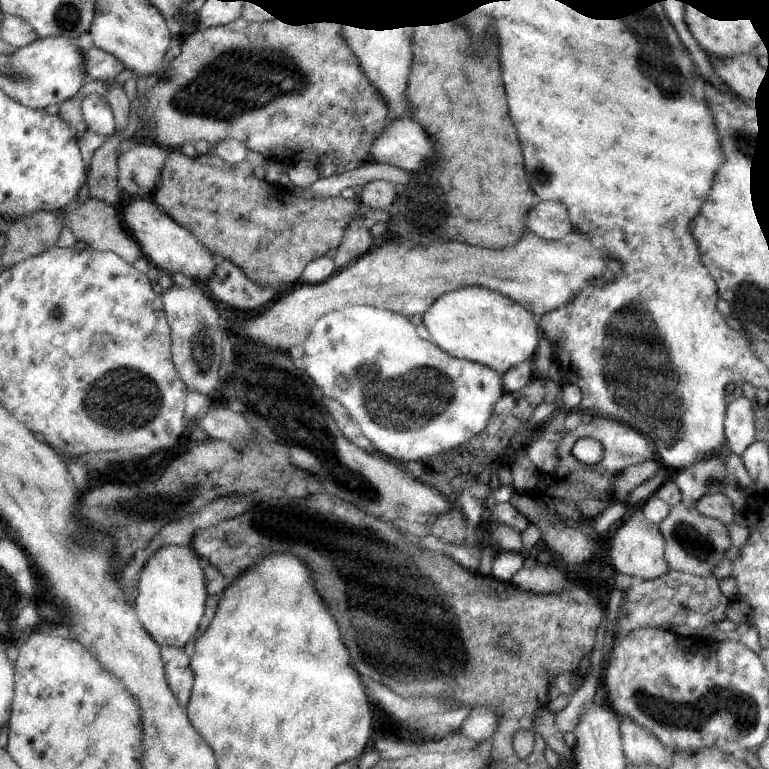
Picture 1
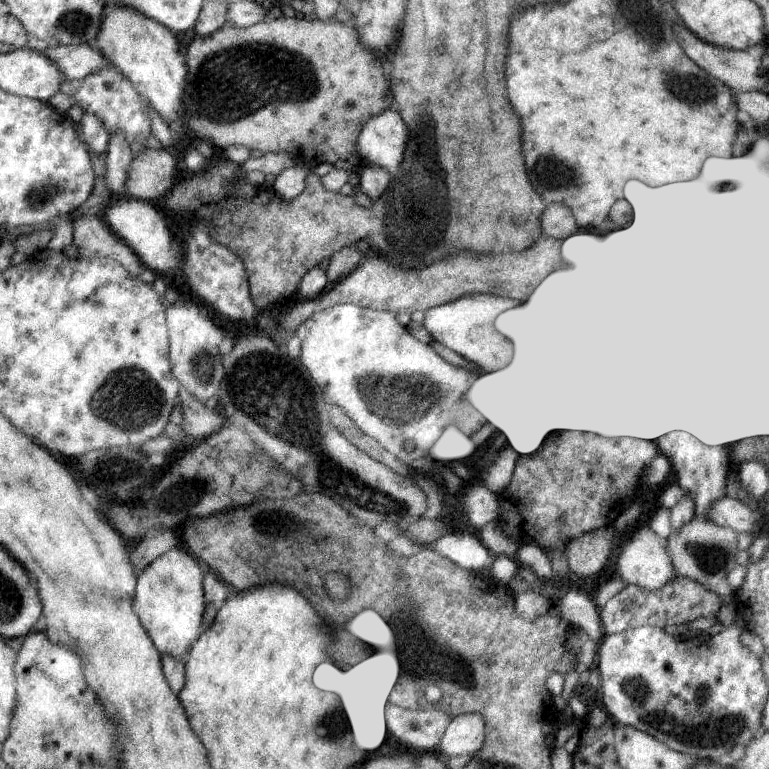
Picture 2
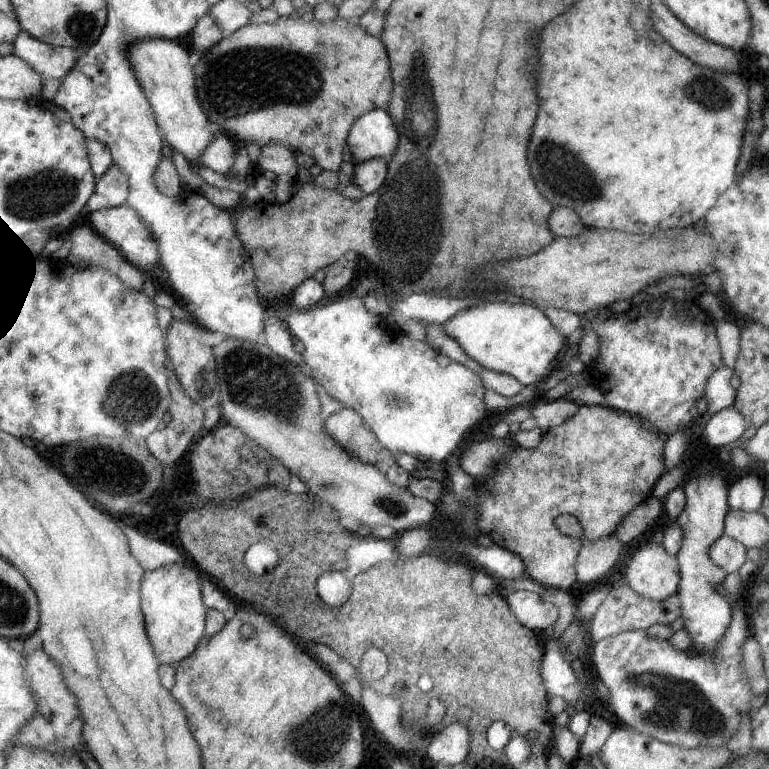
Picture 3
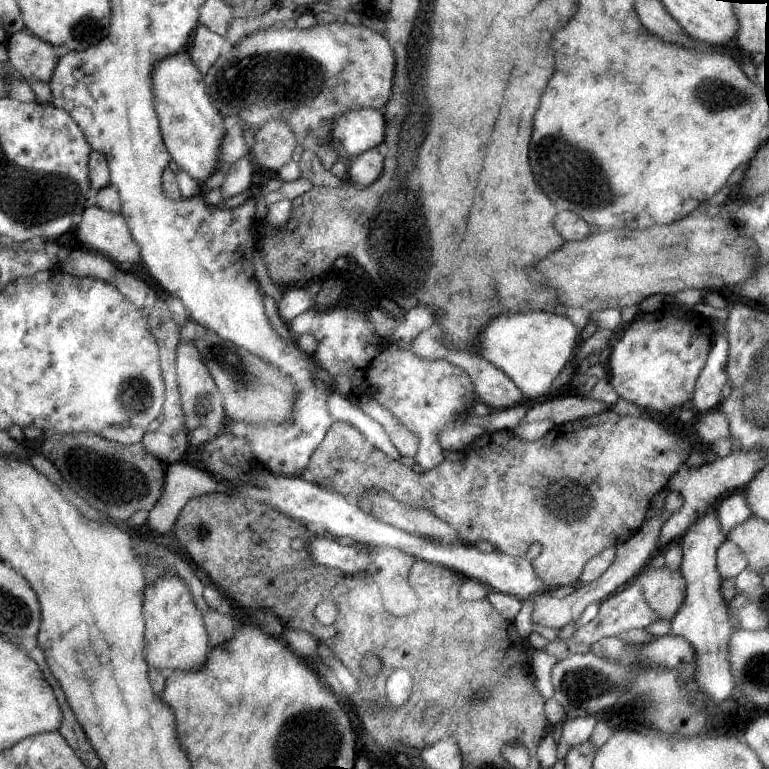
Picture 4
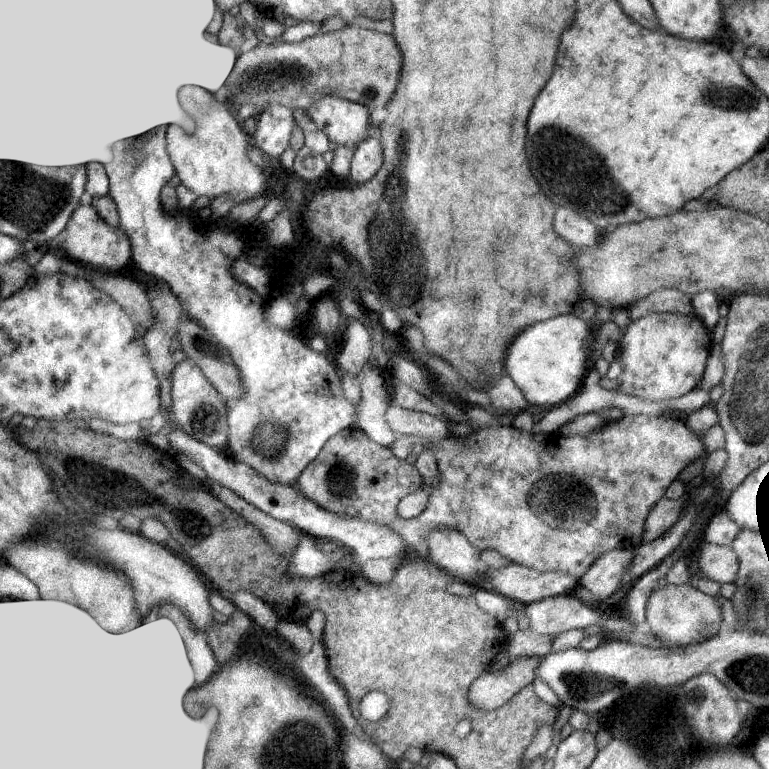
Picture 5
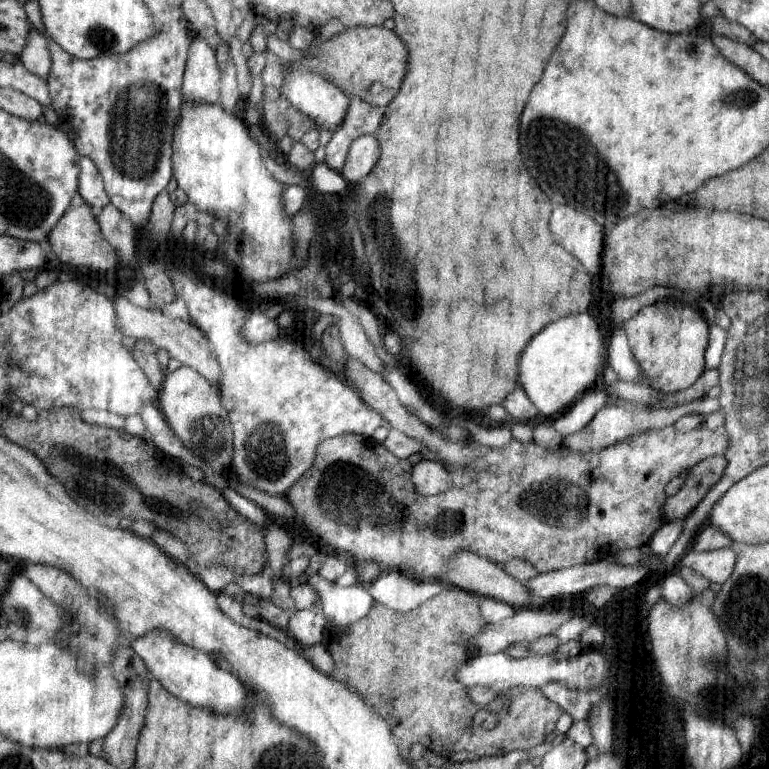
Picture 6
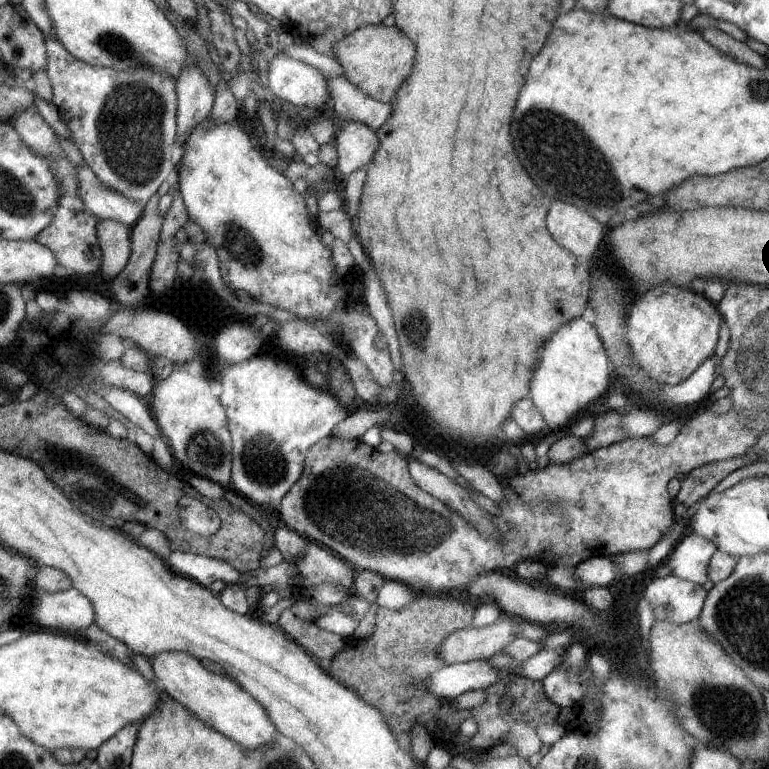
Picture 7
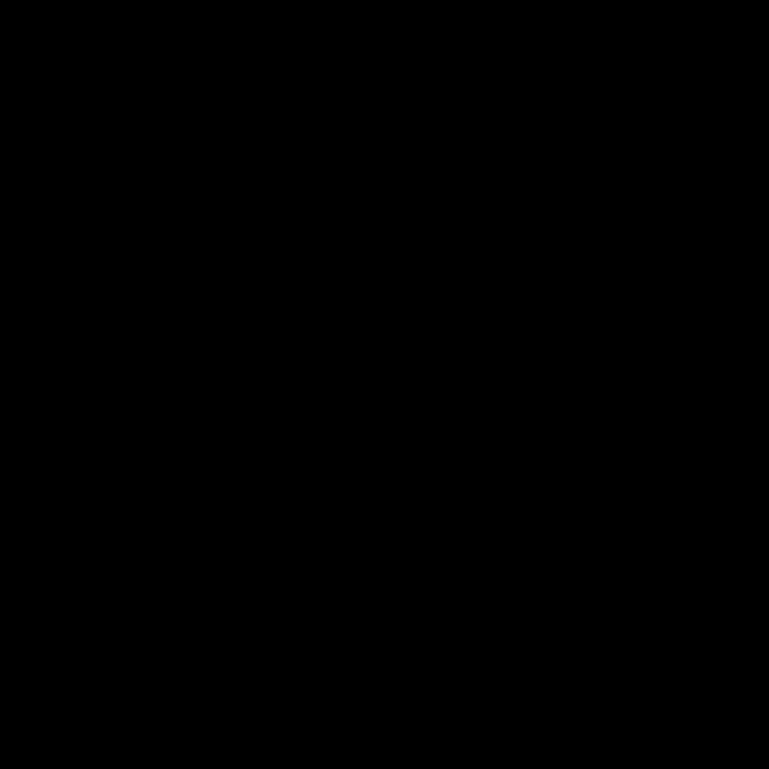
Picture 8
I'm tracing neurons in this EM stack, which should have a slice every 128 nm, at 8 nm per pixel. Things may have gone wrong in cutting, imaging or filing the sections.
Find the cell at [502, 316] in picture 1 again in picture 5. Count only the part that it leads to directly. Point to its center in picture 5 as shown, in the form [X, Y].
[549, 363]

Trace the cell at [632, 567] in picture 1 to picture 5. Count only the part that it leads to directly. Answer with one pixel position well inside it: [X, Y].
[680, 615]

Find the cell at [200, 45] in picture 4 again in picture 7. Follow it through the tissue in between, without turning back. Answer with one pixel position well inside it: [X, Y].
[196, 94]

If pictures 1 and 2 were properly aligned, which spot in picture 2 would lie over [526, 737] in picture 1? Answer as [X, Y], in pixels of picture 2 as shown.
[526, 737]

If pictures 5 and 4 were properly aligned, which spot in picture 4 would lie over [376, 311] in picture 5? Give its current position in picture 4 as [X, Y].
[376, 311]

